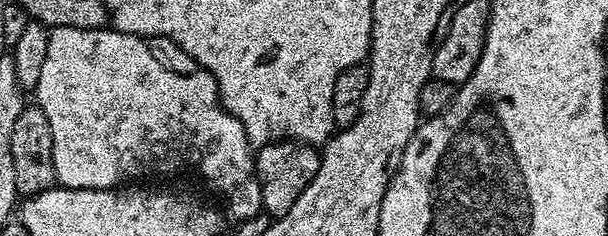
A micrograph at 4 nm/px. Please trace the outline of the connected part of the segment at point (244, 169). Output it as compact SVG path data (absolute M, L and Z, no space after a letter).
M56 26L48 33L48 51L41 67L41 76L33 89L34 101L45 112L49 120L49 128L53 132L53 164L55 165L55 181L60 187L69 190L108 190L126 183L128 180L139 180L142 174L171 174L182 166L196 170L207 182L216 182L223 198L227 201L227 210L235 220L255 220L263 210L263 197L258 178L254 177L255 159L253 147L247 140L243 125L232 114L228 114L219 100L219 89L213 76L202 68L192 69L192 74L174 74L159 63L159 58L150 50L148 43L138 34L123 34L114 28L86 30L72 26Z

